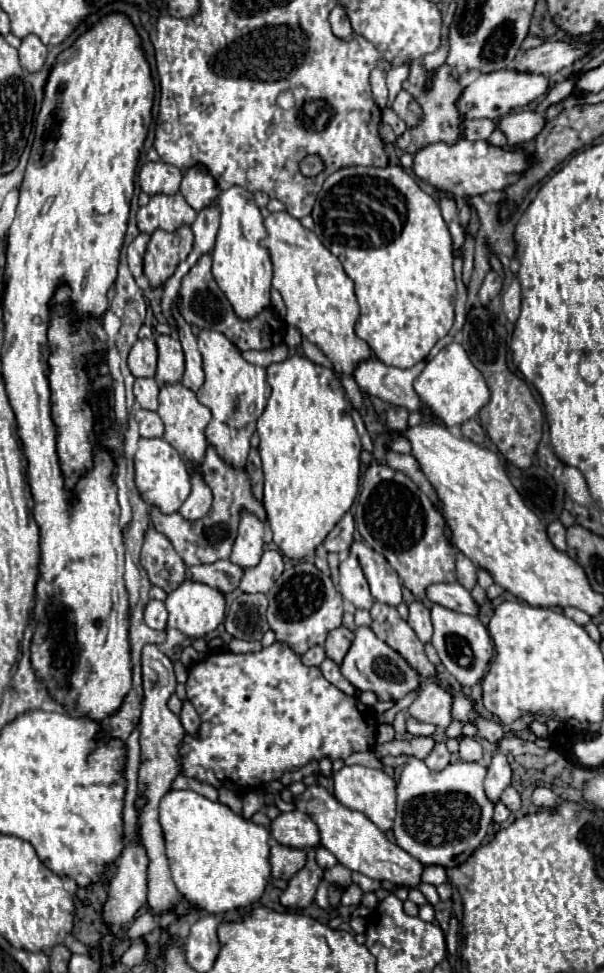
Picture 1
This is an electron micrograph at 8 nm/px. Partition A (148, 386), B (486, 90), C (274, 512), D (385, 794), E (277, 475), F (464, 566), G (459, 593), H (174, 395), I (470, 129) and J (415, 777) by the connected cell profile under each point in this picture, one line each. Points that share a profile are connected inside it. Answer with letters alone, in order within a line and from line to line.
A
B
C E
D
F
G
H
I
J

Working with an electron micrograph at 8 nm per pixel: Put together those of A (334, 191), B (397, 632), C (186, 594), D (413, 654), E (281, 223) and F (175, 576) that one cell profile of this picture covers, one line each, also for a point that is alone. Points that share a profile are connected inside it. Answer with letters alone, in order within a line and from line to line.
A
B D
C
E
F

